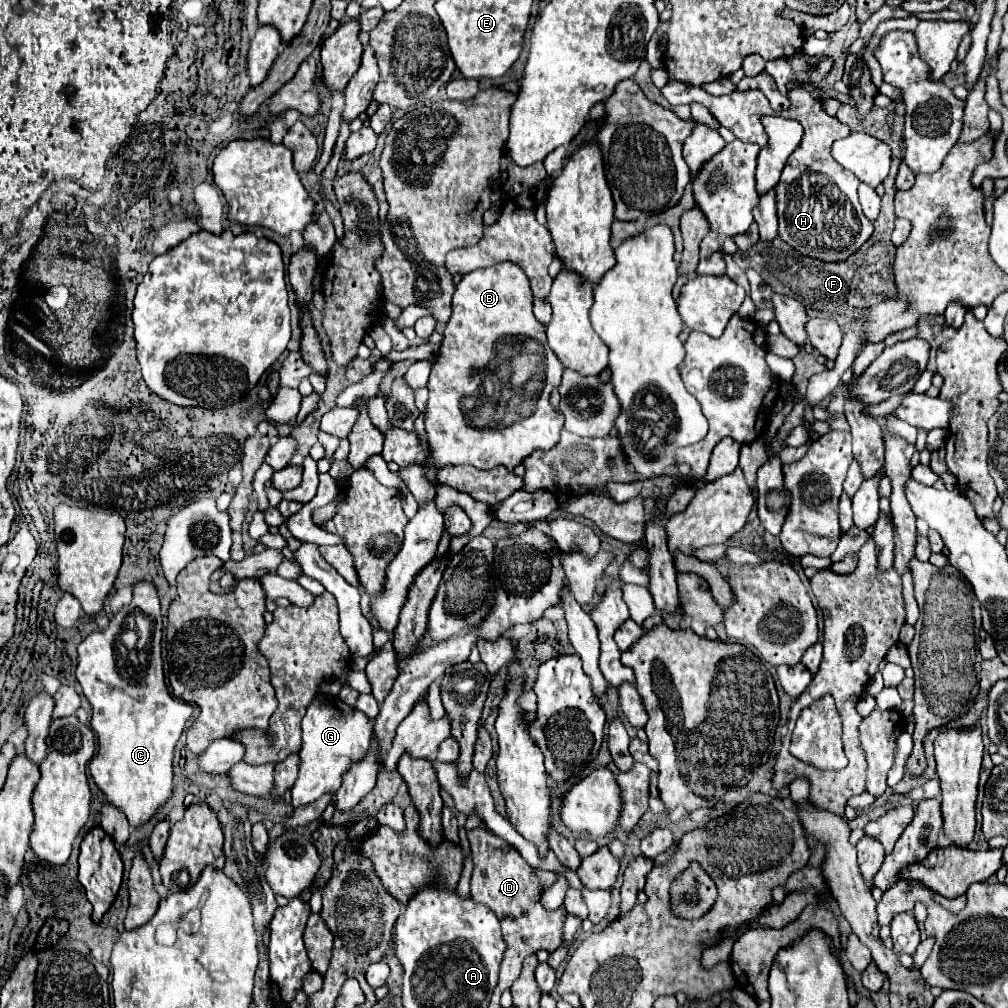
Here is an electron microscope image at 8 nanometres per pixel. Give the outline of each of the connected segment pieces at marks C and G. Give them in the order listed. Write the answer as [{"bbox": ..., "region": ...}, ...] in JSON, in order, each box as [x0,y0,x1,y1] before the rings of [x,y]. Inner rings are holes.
[{"bbox":[76,581,194,827],"region":[[[138,581],[132,585],[130,605],[114,613],[106,629],[90,633],[78,645],[76,679],[82,685],[82,691],[92,705],[90,723],[94,733],[98,735],[98,755],[90,763],[90,775],[94,783],[104,791],[108,801],[126,813],[132,827],[146,823],[156,813],[156,809],[170,799],[174,787],[172,785],[174,745],[182,735],[182,731],[186,731],[194,715],[194,705],[188,705],[184,701],[174,701],[168,693],[164,671],[162,671],[160,641],[162,641],[162,615],[160,615],[156,585],[150,581]],[[130,629],[134,629],[138,641],[124,643],[122,637]]]},{"bbox":[292,695,372,807],"region":[[[318,695],[310,705],[302,719],[302,749],[298,753],[300,757],[300,773],[296,779],[296,785],[292,787],[292,805],[302,807],[324,793],[332,791],[336,793],[342,785],[342,777],[348,771],[348,765],[352,761],[358,761],[372,745],[372,725],[370,719],[340,701],[340,697],[334,695]]]}]

